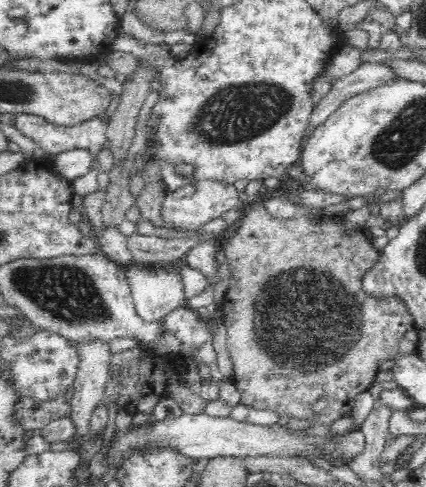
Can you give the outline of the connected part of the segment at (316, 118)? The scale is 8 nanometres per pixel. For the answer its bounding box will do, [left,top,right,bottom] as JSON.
[308,62,402,132]

